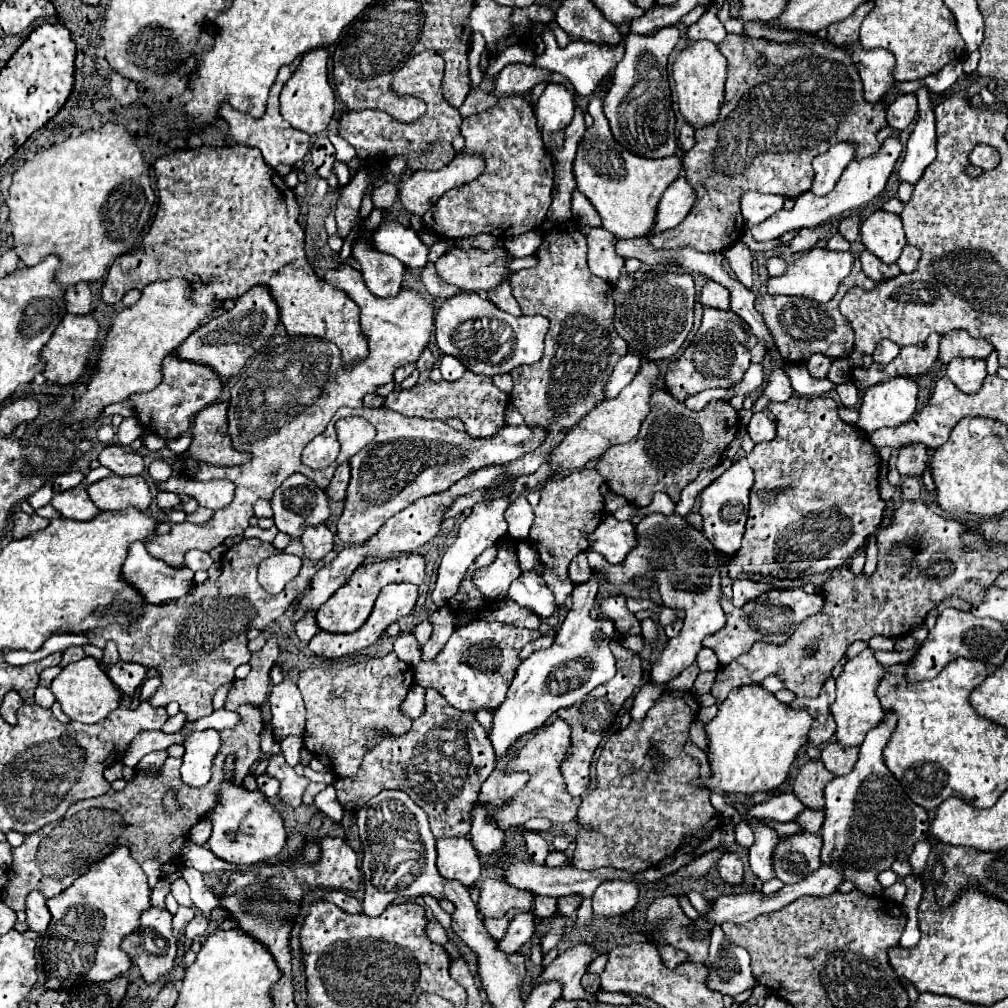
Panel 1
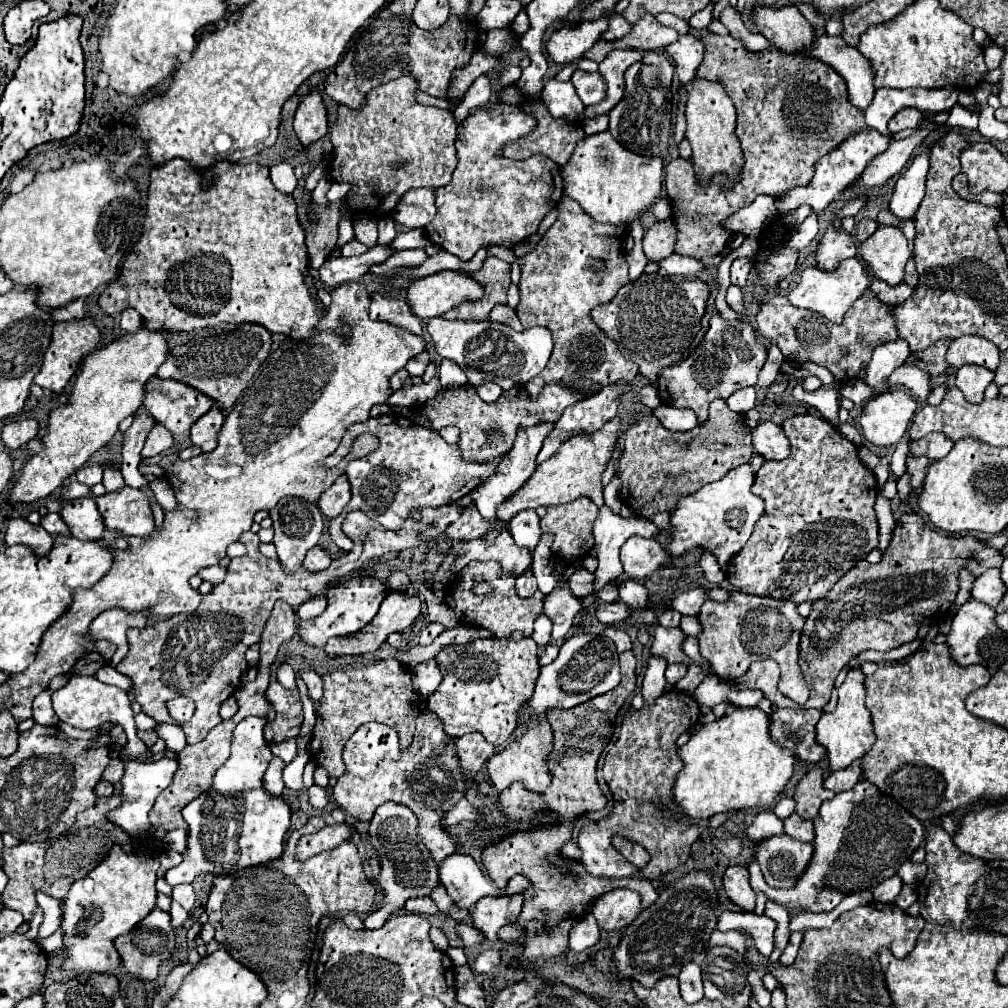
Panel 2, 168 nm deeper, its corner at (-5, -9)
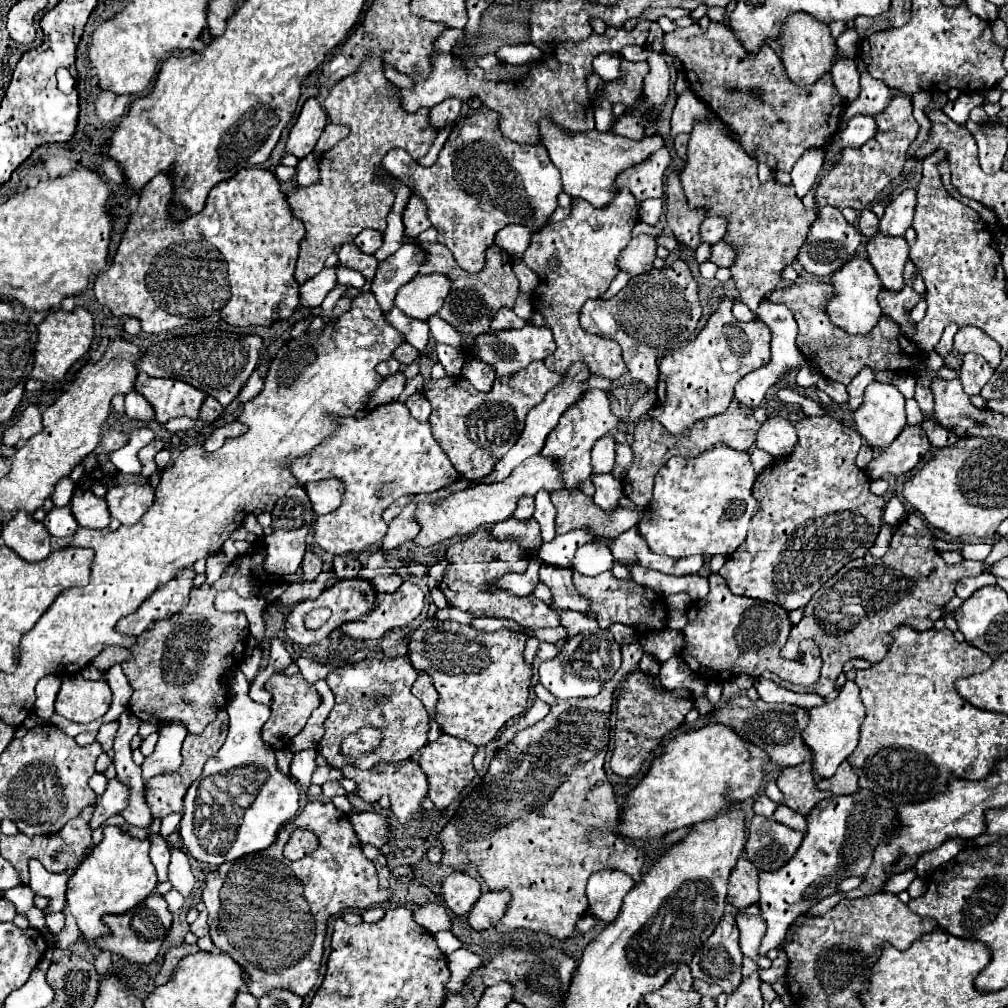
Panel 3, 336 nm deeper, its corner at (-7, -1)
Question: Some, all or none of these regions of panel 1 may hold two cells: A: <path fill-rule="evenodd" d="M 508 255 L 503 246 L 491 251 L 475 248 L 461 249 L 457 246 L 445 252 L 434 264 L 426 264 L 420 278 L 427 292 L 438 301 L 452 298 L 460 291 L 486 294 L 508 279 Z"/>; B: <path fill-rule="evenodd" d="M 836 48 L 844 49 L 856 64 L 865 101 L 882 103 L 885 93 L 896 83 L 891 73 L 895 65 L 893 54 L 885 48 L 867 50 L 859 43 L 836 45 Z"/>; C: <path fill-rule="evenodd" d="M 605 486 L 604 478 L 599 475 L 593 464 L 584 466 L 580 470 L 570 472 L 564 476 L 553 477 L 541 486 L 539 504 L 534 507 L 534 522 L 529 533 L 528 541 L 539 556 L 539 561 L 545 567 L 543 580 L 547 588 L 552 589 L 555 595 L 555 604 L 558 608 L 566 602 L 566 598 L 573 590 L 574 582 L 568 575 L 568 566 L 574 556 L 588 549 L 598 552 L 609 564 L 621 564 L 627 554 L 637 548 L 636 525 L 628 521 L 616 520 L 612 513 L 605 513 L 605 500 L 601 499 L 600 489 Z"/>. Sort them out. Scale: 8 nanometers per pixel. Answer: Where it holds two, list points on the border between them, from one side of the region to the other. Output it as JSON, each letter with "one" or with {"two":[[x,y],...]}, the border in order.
{"A":{"two":[[434,264],[433,266],[437,274],[444,281],[455,285],[460,290]]},"B":"one","C":{"two":[[605,513],[587,537],[589,548]]}}

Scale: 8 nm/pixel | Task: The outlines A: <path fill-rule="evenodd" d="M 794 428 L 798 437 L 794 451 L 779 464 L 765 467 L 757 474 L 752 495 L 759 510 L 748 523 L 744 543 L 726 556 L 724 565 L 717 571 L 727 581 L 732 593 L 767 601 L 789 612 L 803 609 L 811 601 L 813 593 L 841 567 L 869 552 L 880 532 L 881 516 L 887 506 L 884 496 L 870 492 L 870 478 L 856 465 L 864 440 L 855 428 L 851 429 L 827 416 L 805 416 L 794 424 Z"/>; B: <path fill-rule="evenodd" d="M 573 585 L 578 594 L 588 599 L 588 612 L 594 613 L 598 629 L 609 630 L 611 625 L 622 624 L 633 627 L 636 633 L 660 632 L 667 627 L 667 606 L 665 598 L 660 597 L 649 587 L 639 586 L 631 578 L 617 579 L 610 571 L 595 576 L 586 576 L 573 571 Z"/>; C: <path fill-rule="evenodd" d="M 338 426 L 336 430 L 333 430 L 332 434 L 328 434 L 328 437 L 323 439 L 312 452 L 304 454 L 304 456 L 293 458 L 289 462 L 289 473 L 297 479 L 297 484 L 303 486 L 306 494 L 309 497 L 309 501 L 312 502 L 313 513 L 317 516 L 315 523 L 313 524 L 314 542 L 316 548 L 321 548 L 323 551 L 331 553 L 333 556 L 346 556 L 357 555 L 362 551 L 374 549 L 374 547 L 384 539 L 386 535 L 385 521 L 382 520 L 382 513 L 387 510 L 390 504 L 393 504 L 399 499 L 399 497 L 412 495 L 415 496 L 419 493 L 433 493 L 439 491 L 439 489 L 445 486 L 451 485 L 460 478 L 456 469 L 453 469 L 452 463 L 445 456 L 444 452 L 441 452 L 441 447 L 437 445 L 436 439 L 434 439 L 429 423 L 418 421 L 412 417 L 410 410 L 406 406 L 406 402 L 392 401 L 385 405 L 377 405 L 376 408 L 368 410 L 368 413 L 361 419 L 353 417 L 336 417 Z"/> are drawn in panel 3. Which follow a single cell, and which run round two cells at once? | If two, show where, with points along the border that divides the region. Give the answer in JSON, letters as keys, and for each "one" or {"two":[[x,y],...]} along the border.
{"A":"one","B":"one","C":{"two":[[303,486],[307,482],[330,477],[343,485],[340,503],[330,512],[317,516]]}}

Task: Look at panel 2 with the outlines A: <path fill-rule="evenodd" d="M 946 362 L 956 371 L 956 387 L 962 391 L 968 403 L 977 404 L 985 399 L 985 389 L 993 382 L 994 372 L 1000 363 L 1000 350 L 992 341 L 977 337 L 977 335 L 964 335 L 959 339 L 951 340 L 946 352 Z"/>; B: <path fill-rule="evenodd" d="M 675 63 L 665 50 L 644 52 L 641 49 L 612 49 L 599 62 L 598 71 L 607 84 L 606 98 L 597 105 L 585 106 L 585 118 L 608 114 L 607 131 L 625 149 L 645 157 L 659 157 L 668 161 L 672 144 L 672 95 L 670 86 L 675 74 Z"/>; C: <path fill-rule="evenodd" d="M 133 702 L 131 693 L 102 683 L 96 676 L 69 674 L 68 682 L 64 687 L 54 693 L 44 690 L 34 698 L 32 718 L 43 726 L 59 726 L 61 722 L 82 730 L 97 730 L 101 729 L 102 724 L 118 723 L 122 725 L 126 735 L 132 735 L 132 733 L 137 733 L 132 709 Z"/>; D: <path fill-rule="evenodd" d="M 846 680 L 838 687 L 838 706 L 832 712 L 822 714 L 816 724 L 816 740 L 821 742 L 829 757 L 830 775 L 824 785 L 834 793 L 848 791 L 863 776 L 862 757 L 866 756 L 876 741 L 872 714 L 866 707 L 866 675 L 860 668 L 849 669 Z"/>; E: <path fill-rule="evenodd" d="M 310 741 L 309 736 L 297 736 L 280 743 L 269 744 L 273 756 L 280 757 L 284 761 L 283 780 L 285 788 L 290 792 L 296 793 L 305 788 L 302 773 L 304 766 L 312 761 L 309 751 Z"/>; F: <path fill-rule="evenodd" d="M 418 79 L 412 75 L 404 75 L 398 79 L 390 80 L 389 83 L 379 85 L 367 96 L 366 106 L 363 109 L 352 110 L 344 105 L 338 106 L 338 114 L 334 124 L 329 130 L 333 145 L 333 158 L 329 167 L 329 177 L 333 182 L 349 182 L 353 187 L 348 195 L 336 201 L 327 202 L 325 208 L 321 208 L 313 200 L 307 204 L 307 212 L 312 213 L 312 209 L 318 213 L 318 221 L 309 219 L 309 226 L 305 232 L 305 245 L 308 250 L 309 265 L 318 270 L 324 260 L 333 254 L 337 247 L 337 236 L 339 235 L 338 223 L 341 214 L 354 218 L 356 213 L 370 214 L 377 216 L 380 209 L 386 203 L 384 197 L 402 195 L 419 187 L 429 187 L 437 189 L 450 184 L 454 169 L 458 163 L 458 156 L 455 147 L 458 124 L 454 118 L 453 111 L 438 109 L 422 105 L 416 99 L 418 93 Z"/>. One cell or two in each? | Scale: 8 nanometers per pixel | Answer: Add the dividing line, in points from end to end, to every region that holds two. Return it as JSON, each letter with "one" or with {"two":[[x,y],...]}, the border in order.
{"A":{"two":[[955,370],[962,364],[977,364],[992,371]]},"B":{"two":[[645,52],[624,72],[624,89],[621,99],[608,113]]},"C":{"two":[[51,693],[50,701],[60,721]]},"D":{"two":[[860,760],[854,760],[843,768],[831,772]]},"E":{"two":[[297,737],[297,754],[285,765]]},"F":"one"}

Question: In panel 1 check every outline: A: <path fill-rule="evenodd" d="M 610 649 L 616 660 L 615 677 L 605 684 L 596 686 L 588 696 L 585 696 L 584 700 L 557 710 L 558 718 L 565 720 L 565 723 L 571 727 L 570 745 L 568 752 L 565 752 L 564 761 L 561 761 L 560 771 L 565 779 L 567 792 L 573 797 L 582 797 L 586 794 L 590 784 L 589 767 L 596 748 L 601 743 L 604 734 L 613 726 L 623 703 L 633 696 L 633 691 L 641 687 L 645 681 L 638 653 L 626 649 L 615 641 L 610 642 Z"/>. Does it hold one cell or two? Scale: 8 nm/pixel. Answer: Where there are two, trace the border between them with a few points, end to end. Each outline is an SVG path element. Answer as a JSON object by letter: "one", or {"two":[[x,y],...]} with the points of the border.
{"A":"one"}

